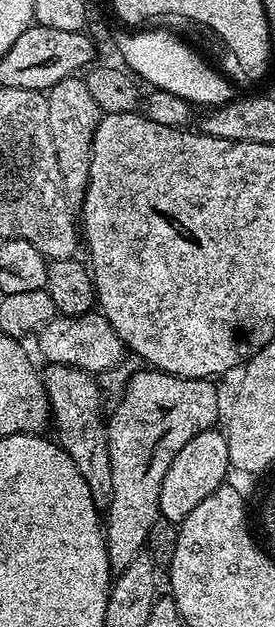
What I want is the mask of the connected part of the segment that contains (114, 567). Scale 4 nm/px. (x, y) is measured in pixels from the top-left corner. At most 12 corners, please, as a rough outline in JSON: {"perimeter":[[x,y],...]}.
{"perimeter":[[142,369],[108,415],[111,572],[143,554],[176,453],[215,426],[210,379]]}

